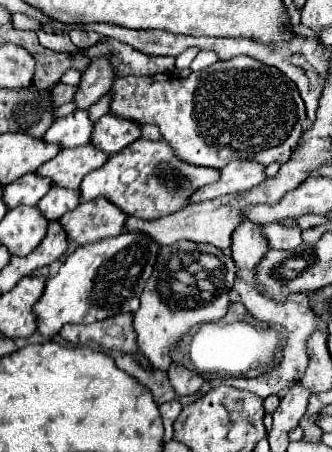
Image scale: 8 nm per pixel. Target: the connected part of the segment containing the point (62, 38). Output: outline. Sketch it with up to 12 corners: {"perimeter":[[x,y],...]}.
{"perimeter":[[39,31],[39,43],[59,53],[77,53],[69,35]]}

